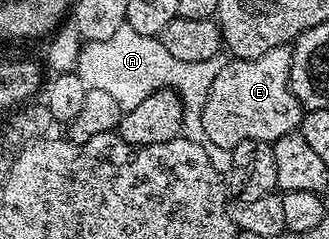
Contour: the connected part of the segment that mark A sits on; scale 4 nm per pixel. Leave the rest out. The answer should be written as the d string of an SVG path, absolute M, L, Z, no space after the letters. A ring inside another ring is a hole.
M123 25L116 29L116 33L112 33L112 37L104 37L104 41L86 41L81 44L76 74L80 81L84 81L87 89L100 89L110 94L115 101L120 101L123 111L136 109L144 97L165 87L175 91L182 99L182 130L185 138L200 144L204 153L208 153L208 161L212 161L212 169L226 177L232 169L230 148L212 145L202 124L204 105L208 101L212 81L216 81L216 73L220 73L222 65L221 58L179 61L172 57L172 53L168 53L168 49L164 49L155 36L136 33L136 29Z

